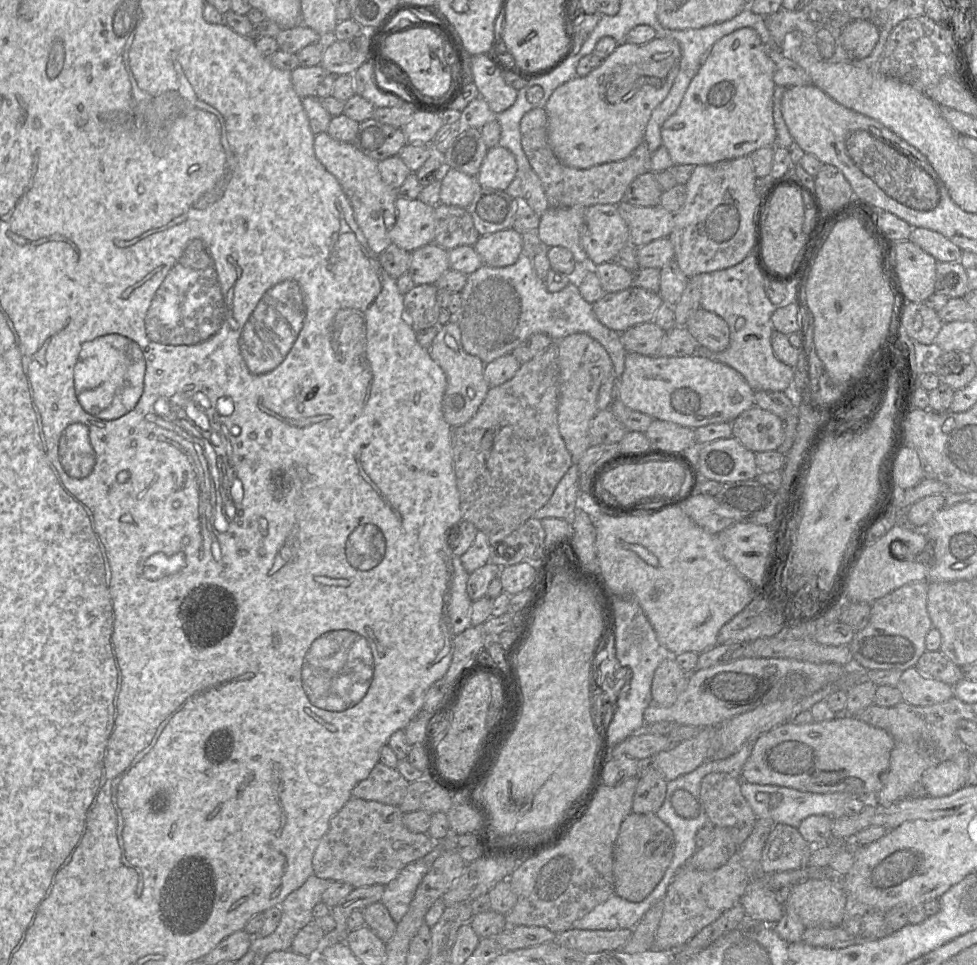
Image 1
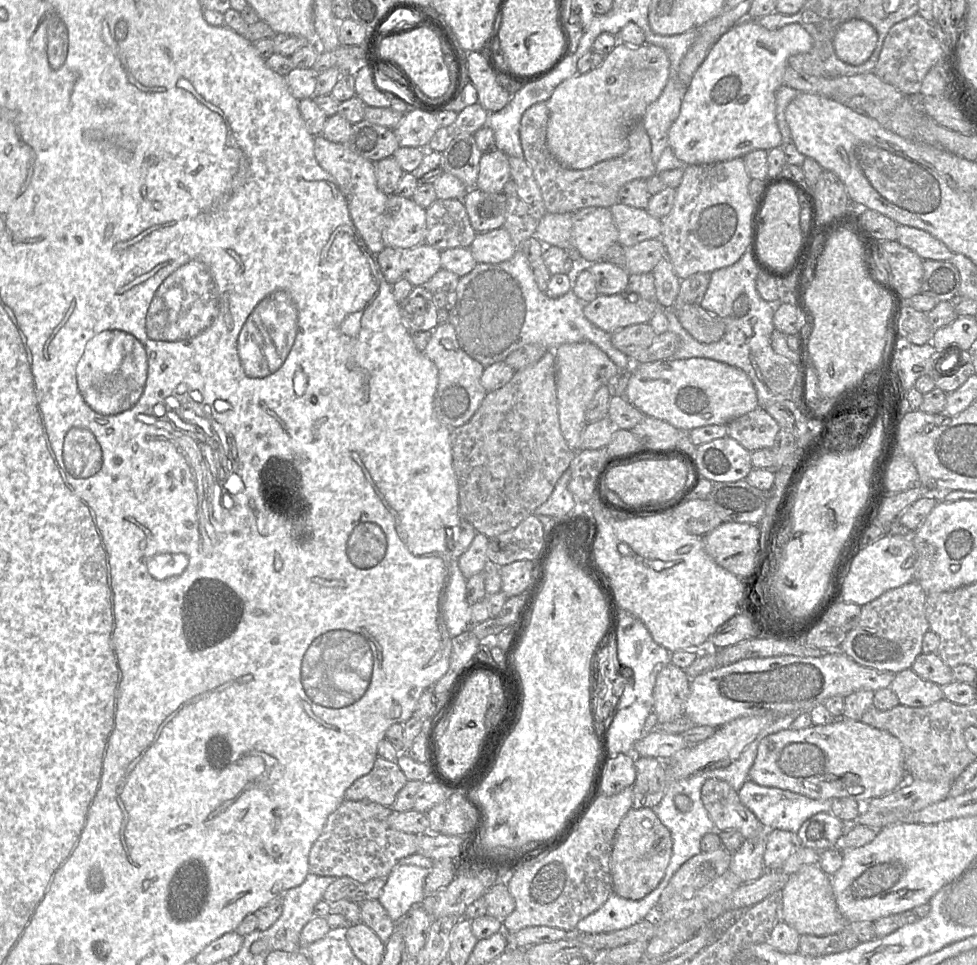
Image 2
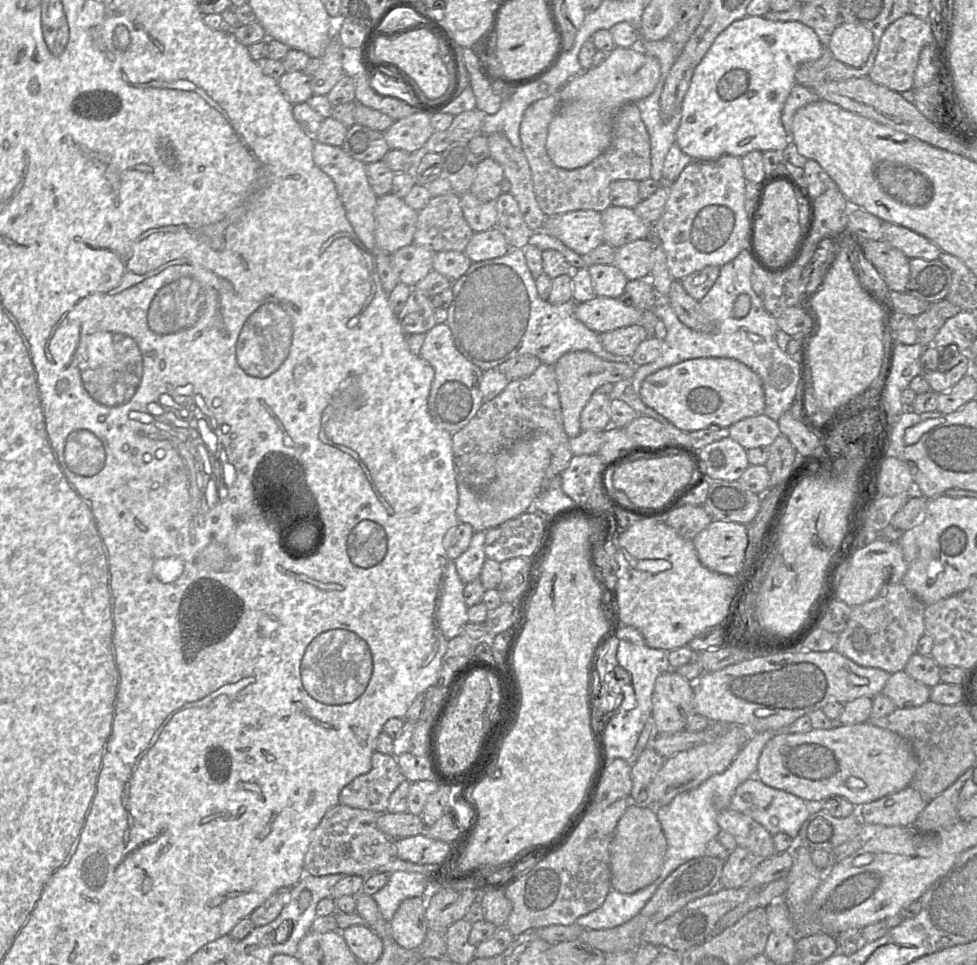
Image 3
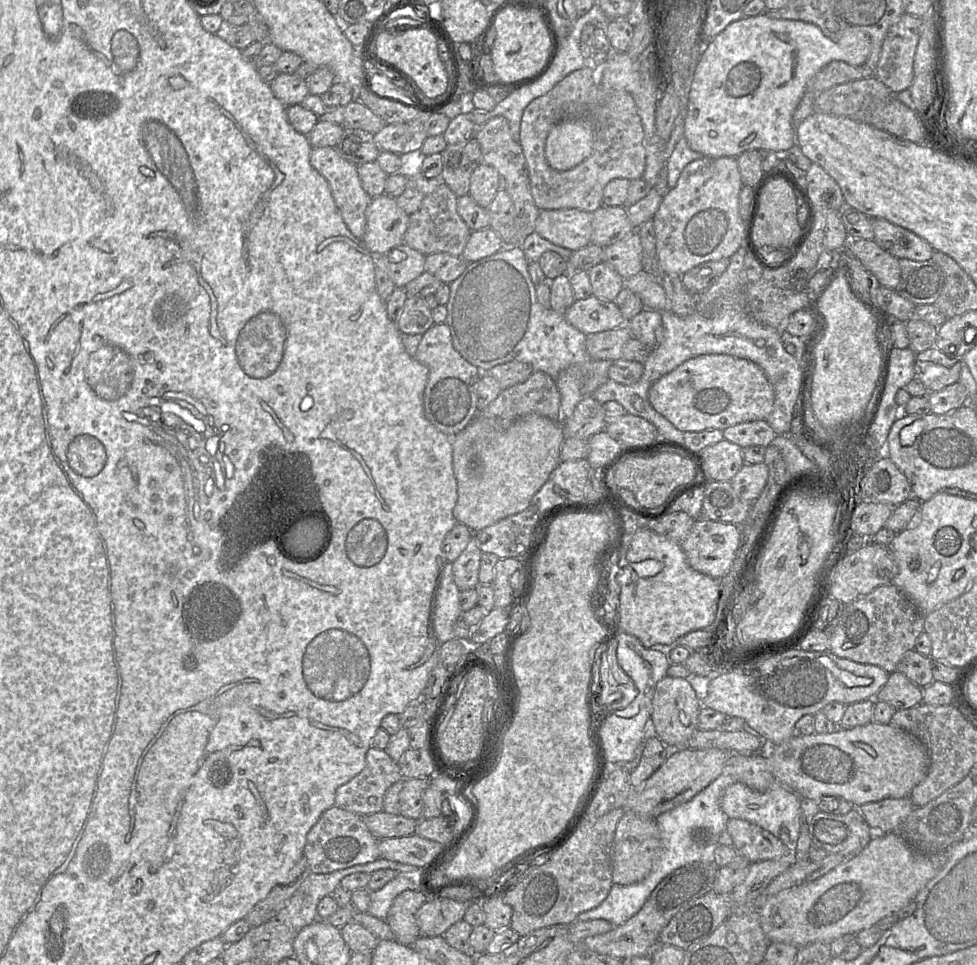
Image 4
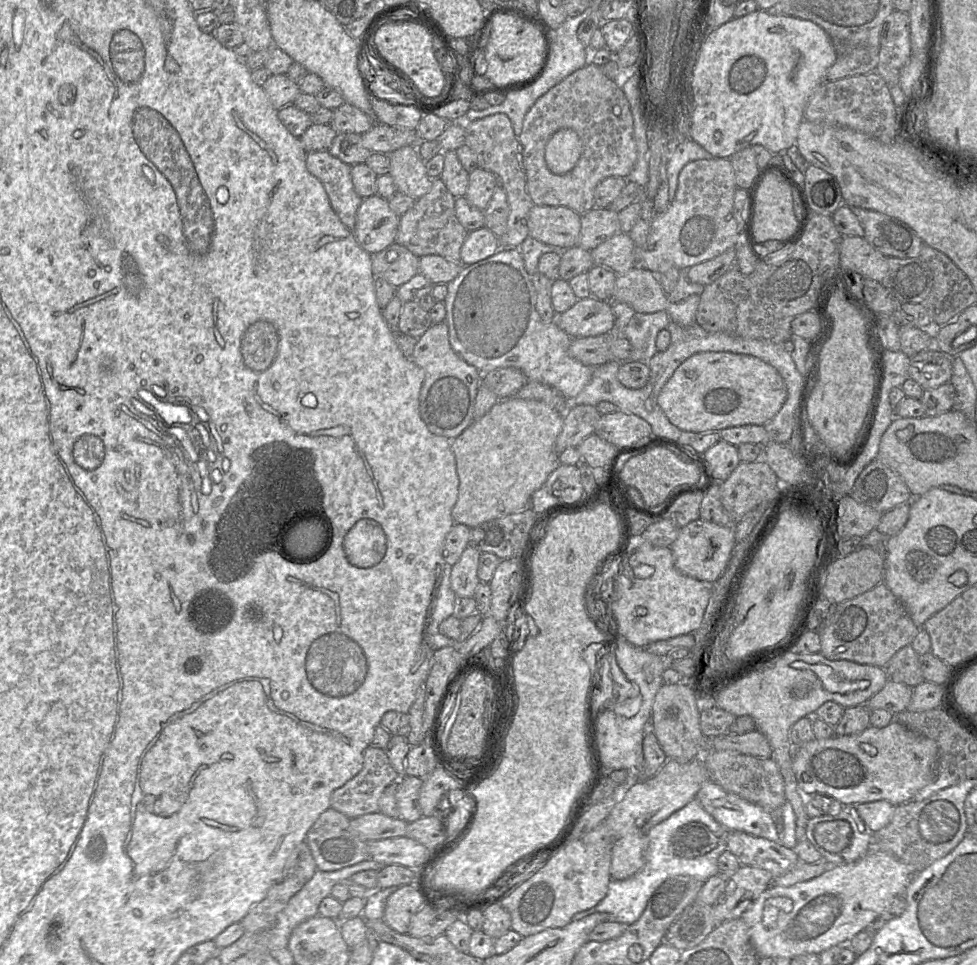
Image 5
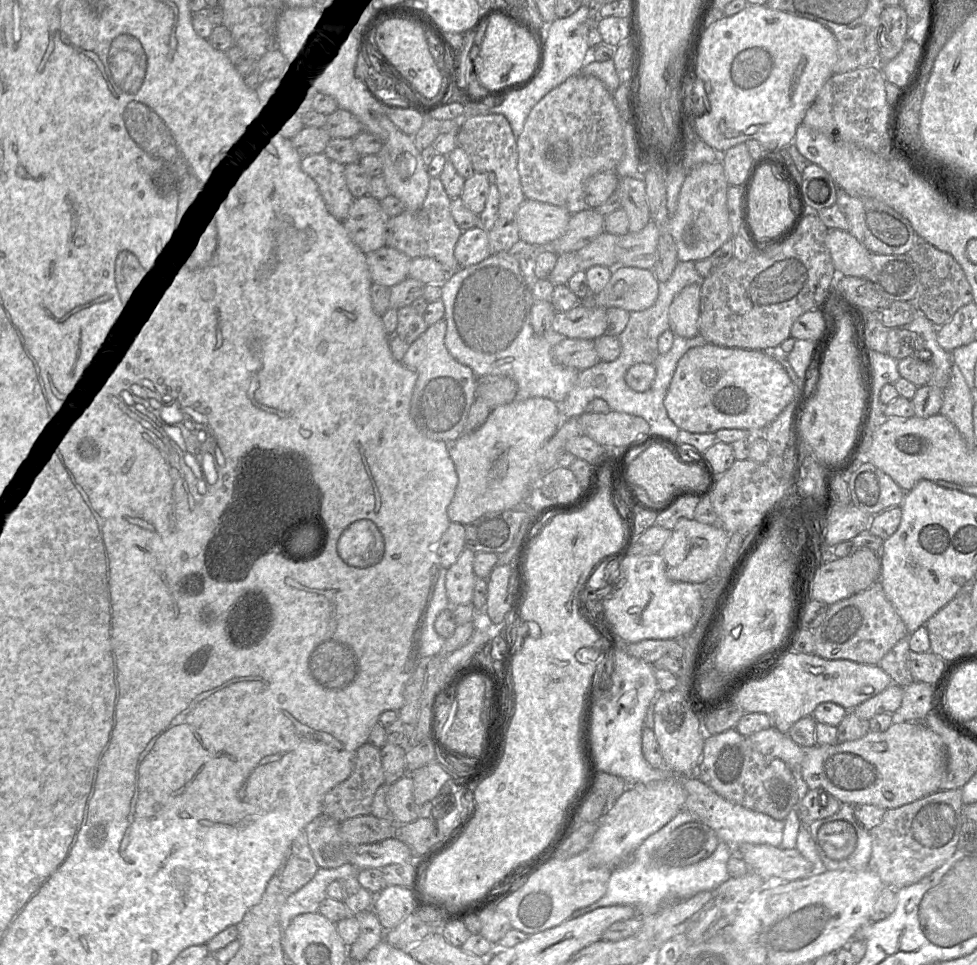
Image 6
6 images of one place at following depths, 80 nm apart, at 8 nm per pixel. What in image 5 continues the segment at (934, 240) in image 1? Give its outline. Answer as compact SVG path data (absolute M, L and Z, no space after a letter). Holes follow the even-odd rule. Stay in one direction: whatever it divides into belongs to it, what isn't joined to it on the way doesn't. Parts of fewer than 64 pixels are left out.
M850 207L864 229L864 239L885 257L917 258L923 241L904 222L888 215Z

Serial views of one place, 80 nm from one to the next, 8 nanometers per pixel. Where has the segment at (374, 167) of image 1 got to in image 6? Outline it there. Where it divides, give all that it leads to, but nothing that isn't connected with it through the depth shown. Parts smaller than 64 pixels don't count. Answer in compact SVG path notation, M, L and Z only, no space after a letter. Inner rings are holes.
M319 153L303 156L301 169L316 182L329 213L342 222L355 199L347 187L345 165Z

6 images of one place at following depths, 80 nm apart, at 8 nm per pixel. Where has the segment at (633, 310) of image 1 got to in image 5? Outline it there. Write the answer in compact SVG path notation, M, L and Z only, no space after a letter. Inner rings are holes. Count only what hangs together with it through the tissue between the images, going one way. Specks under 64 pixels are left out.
M593 296L577 300L571 308L558 315L555 322L572 338L616 332L611 302Z

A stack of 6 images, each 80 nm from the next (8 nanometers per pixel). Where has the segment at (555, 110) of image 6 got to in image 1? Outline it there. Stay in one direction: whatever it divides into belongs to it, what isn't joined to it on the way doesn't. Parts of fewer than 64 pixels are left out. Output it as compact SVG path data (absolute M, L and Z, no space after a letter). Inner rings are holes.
M545 108L527 112L521 120L521 143L527 159L540 178L550 208L597 204L618 205L630 184L639 176L651 171L651 153L643 141L627 158L593 166L589 169L575 169L560 162L548 141L548 117Z

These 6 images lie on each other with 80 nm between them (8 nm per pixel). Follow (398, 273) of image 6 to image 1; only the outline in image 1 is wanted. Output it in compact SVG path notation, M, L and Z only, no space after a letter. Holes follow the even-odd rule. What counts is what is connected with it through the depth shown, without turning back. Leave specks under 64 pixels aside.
M435 243L424 245L411 252L408 273L415 285L434 284L450 269L449 251Z

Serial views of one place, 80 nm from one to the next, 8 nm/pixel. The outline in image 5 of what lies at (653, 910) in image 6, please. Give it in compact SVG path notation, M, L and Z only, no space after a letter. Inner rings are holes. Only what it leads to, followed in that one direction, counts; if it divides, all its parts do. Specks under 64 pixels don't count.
M694 798L686 806L673 813L667 819L652 827L648 835L648 851L645 865L633 876L624 880L611 879L606 896L594 907L580 911L573 915L572 921L578 921L593 913L608 913L610 921L617 921L630 925L637 921L643 913L649 899L658 887L668 878L677 875L689 875L702 882L720 872L718 867L719 856L727 850L726 833L728 830L717 822ZM690 822L705 824L721 840L719 845L710 852L694 857L678 857L672 852L672 837L682 826Z

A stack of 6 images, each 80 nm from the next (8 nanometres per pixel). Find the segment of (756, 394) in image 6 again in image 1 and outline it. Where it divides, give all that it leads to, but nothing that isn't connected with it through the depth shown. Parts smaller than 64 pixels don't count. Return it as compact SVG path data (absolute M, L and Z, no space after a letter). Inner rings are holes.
M627 352L618 398L626 407L686 427L732 422L754 404L754 390L732 367L706 357Z

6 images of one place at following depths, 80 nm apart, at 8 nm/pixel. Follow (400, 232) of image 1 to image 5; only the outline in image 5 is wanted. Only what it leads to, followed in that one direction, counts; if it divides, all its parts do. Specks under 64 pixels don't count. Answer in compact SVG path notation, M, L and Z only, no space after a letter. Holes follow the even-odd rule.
M375 194L362 200L353 233L366 252L376 254L395 243L399 221L388 200Z

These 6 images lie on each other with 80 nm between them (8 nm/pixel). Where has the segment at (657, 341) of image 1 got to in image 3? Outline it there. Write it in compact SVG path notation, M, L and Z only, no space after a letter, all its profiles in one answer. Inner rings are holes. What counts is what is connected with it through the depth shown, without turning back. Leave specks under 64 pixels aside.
M634 324L600 335L603 348L614 355L631 358L639 344L648 338L643 326Z

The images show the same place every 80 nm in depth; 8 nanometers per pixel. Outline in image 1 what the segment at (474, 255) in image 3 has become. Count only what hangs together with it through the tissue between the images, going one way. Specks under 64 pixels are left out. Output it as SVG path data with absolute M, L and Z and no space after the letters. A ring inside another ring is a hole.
M513 228L482 235L473 246L483 264L490 267L506 267L517 262L523 253L522 234Z

